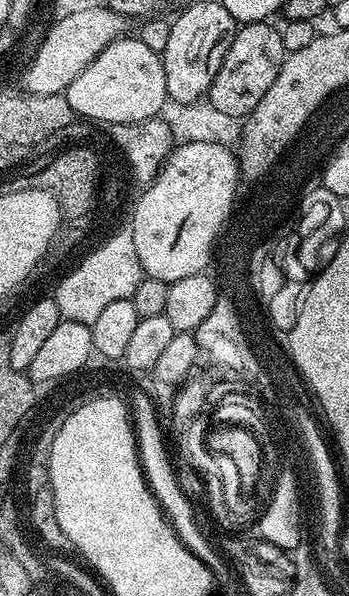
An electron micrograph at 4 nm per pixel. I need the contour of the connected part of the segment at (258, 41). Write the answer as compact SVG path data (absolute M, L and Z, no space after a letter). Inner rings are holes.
M267 21L245 23L236 30L229 53L225 53L225 61L221 61L221 69L217 69L217 77L213 77L213 85L206 93L206 98L218 112L242 120L261 105L261 97L265 97L273 81L277 81L285 52L281 45L280 28L271 25Z

